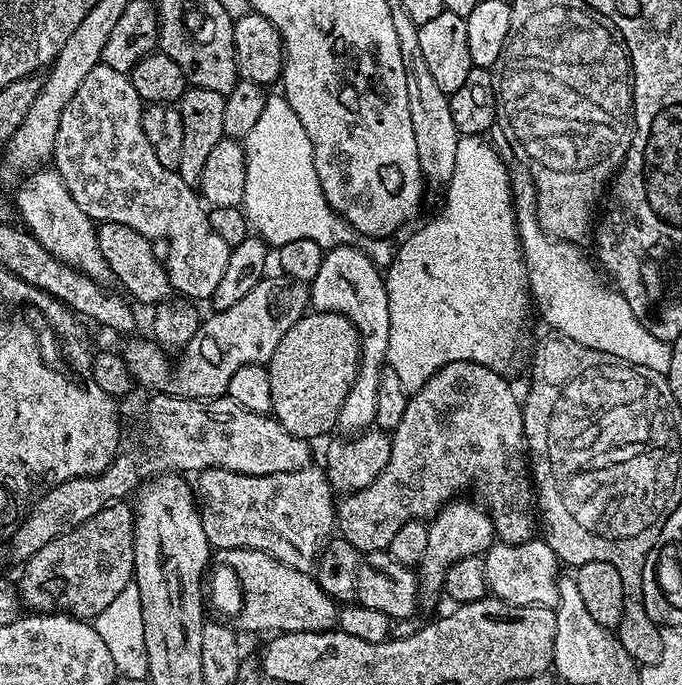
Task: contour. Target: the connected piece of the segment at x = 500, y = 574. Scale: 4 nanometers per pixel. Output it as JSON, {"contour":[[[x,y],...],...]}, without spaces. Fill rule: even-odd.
{"contour":[[[533,538],[521,544],[496,542],[483,554],[483,558],[488,591],[497,600],[505,600],[518,606],[555,609],[560,600],[558,577],[561,575],[562,565],[545,540]]]}

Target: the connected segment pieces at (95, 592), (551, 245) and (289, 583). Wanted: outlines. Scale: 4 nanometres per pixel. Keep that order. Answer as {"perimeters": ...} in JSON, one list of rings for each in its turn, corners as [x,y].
{"perimeters":[[[[117,502],[109,508],[104,508],[90,522],[82,522],[82,526],[74,526],[66,534],[54,538],[54,542],[46,542],[38,554],[29,560],[23,561],[24,573],[18,579],[20,603],[25,609],[33,613],[63,613],[66,616],[76,617],[80,621],[92,622],[126,586],[133,583],[136,571],[134,570],[134,538],[132,531],[135,526],[134,508],[131,503]]],[[[516,162],[508,169],[509,182],[512,187],[513,210],[516,212],[517,232],[520,235],[521,246],[524,251],[525,266],[528,268],[528,290],[531,303],[535,311],[540,311],[540,316],[565,340],[573,340],[582,346],[591,348],[594,352],[605,352],[607,356],[614,356],[618,360],[627,360],[636,356],[636,336],[634,332],[640,328],[634,310],[630,310],[630,302],[615,287],[603,284],[596,277],[587,258],[583,256],[581,245],[571,244],[565,240],[554,240],[542,230],[536,213],[536,183],[530,178],[528,169],[523,164]]],[[[234,548],[227,553],[226,563],[233,568],[241,583],[244,601],[241,610],[234,618],[234,624],[241,633],[268,632],[330,632],[338,624],[338,604],[322,590],[319,580],[313,578],[305,569],[291,568],[276,560],[270,553],[257,548]]]]}

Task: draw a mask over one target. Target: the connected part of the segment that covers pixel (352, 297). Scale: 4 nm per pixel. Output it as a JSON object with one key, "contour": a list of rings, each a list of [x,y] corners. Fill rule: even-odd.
{"contour":[[[350,244],[327,249],[322,267],[310,285],[311,307],[318,312],[333,312],[350,318],[360,335],[360,369],[340,411],[338,428],[344,434],[359,434],[375,425],[379,382],[388,363],[390,302],[385,277],[362,249],[363,247]]]}

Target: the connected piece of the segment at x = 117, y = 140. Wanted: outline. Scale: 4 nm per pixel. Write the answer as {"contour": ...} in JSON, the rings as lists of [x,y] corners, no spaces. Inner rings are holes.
{"contour":[[[103,62],[94,66],[90,74],[82,81],[82,86],[66,102],[62,110],[62,118],[58,118],[58,132],[54,134],[54,150],[50,160],[54,171],[66,182],[66,190],[70,190],[70,198],[86,210],[86,214],[94,222],[118,222],[122,226],[130,226],[130,230],[138,230],[147,240],[154,241],[166,238],[170,242],[170,254],[166,259],[168,281],[177,293],[181,292],[189,301],[211,301],[214,290],[218,290],[218,282],[222,282],[222,274],[226,271],[226,262],[230,262],[232,249],[222,242],[218,234],[214,234],[208,226],[208,212],[193,185],[185,182],[179,172],[164,168],[162,162],[154,155],[154,148],[142,130],[145,103],[140,99],[138,90],[134,90],[134,82],[127,72],[110,70]]]}

